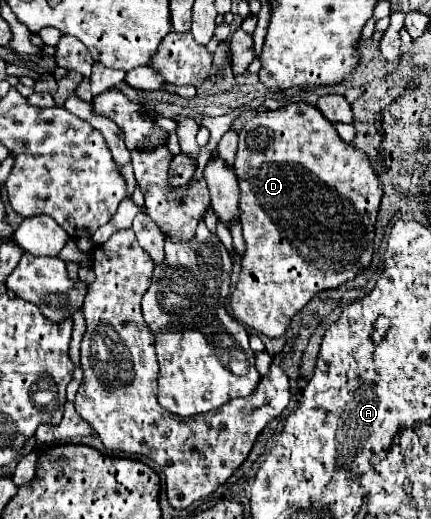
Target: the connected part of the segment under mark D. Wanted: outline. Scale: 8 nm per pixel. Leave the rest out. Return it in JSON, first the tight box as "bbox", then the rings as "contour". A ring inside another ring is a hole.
{"bbox":[231,103,383,337],"contour":[[[289,103],[281,109],[259,113],[239,131],[235,173],[241,185],[241,225],[247,243],[239,281],[231,293],[237,321],[265,337],[281,337],[291,319],[321,291],[337,289],[371,265],[373,237],[383,185],[369,157],[347,145],[309,103]]]}

